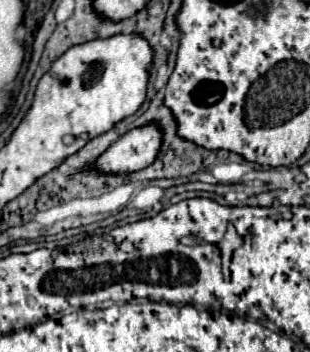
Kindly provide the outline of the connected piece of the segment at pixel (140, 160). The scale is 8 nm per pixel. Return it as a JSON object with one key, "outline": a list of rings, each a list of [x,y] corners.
{"outline":[[[155,124],[129,130],[97,162],[105,174],[131,174],[153,164],[161,146],[161,132]]]}

